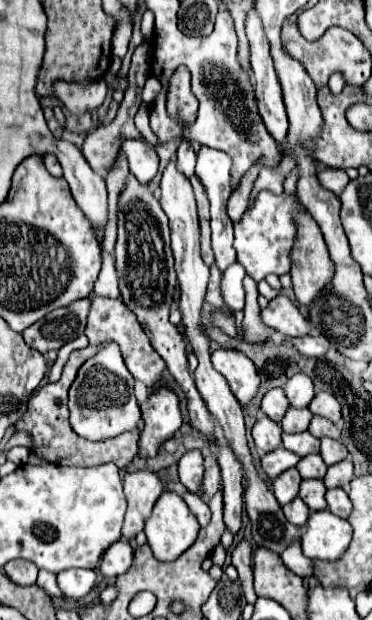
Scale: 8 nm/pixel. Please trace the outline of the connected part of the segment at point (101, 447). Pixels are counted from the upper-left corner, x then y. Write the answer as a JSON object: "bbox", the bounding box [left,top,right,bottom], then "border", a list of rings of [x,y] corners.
{"bbox":[16,348,138,468],"border":[[[82,348],[82,350],[74,350],[64,366],[62,378],[56,384],[46,384],[42,388],[38,388],[30,400],[28,400],[28,410],[24,412],[24,416],[16,422],[16,430],[26,430],[32,434],[34,440],[34,452],[40,454],[40,458],[44,458],[50,464],[60,464],[60,466],[98,466],[98,464],[106,464],[106,462],[114,462],[118,468],[128,468],[132,458],[138,452],[138,432],[126,432],[102,442],[90,442],[86,438],[80,438],[78,434],[74,434],[70,422],[68,422],[68,388],[72,386],[78,368],[98,352],[98,348]]]}

